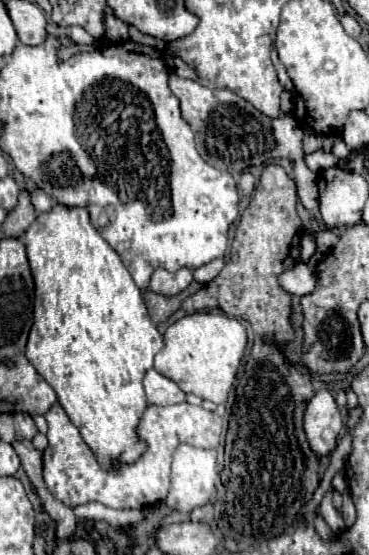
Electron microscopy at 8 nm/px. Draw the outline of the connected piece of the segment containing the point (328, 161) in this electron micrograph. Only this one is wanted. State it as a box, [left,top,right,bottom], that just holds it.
[305,151,347,173]

